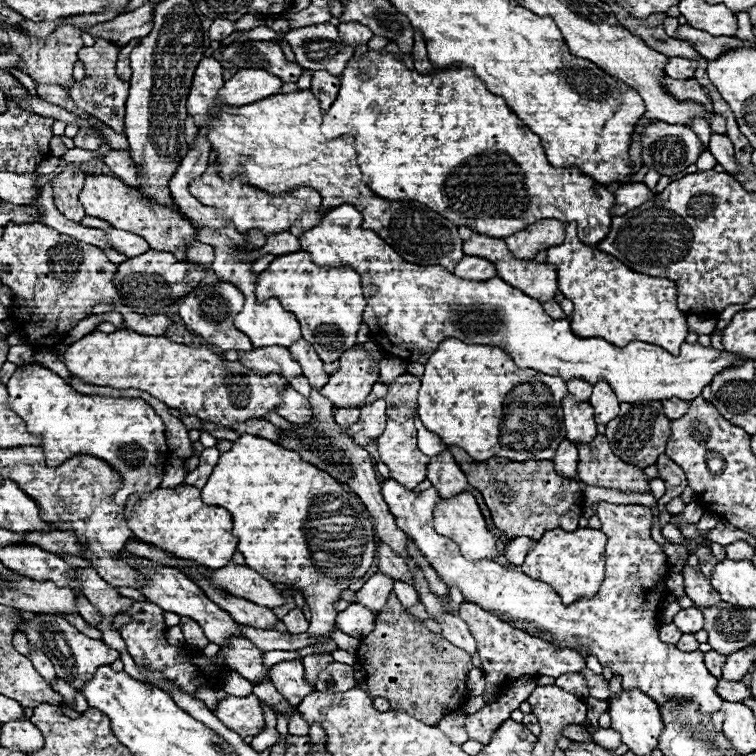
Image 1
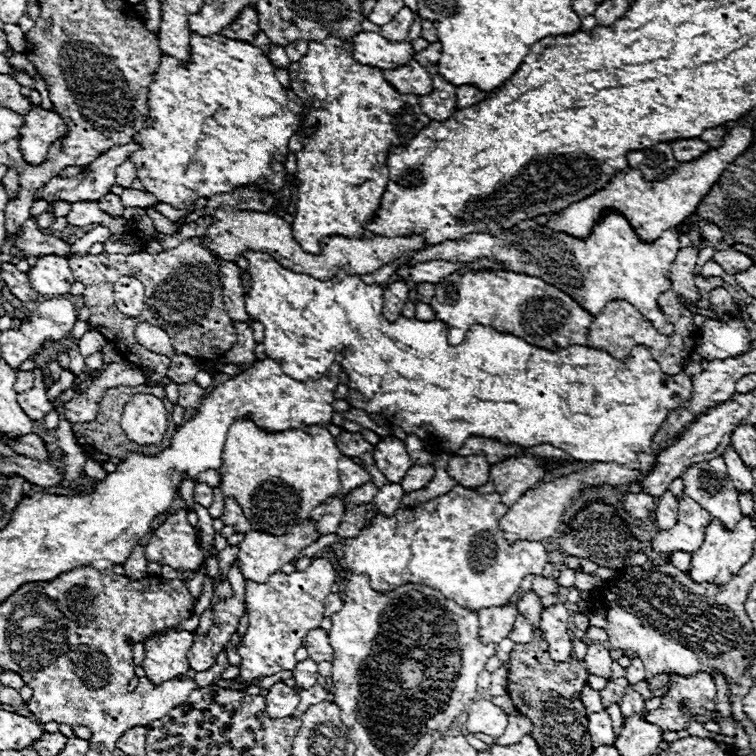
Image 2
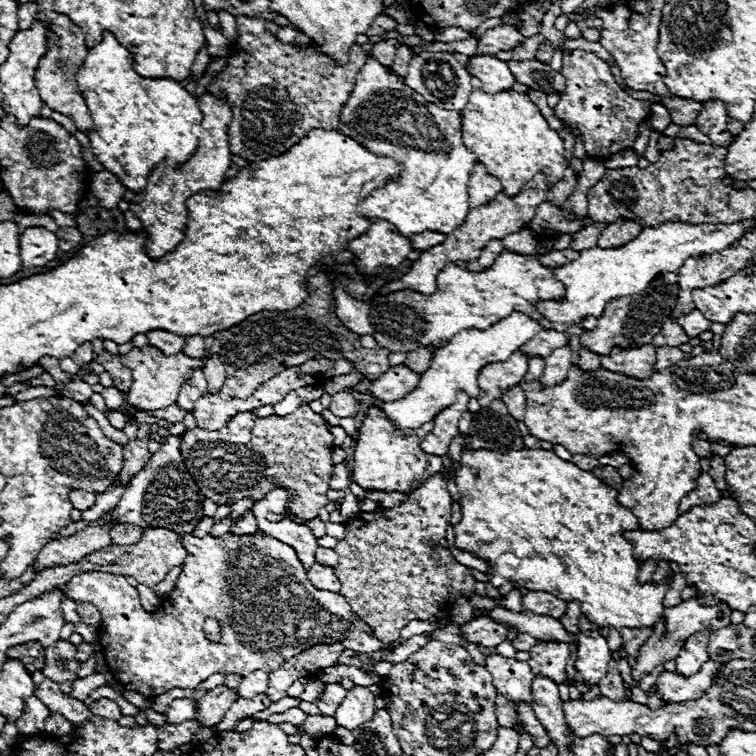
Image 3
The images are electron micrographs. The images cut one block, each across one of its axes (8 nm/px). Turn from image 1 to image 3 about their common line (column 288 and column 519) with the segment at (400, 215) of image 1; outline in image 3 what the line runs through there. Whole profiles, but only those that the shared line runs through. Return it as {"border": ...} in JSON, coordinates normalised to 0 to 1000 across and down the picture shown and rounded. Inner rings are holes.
{"border":[[[630,103],[624,106],[624,114],[624,127],[616,143],[611,143],[614,190],[632,206],[643,225],[664,241],[667,257],[683,259],[688,249],[709,230],[725,233],[729,243],[743,238],[751,222],[746,185],[738,180],[735,172],[725,167],[712,140],[701,135],[698,124],[688,124],[680,119],[643,124]]]}

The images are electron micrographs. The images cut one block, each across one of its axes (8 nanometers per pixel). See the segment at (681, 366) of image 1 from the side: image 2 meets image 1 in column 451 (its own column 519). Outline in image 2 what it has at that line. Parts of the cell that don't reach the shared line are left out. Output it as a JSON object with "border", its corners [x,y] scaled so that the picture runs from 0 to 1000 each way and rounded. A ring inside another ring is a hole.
{"border":[[[606,357],[595,365],[590,365],[582,376],[577,376],[577,386],[569,397],[569,405],[577,413],[577,421],[595,429],[598,437],[593,442],[593,452],[598,458],[611,455],[616,439],[622,437],[622,431],[627,429],[638,429],[638,431],[648,431],[656,439],[664,442],[677,442],[685,444],[690,450],[696,450],[698,455],[722,460],[722,463],[738,463],[738,460],[751,460],[751,458],[775,458],[775,444],[778,437],[786,426],[788,418],[783,418],[780,413],[775,413],[762,397],[757,397],[751,389],[741,386],[733,378],[725,378],[722,373],[717,373],[709,365],[698,365],[690,360],[635,360],[635,357]]]}

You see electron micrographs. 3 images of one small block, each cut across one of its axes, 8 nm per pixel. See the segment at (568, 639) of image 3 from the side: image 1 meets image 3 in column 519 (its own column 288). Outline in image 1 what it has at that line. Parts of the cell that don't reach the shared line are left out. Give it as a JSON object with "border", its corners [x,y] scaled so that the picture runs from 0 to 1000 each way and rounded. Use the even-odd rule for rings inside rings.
{"border":[[[397,804],[384,807],[384,810],[373,817],[373,823],[378,825],[378,831],[381,831],[384,839],[399,839],[399,836],[407,833],[407,820],[405,820],[405,815],[402,815],[402,810],[399,810]]]}

